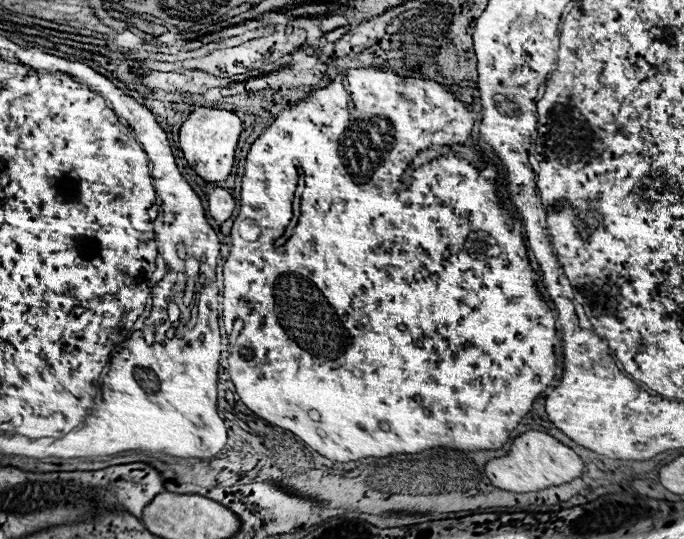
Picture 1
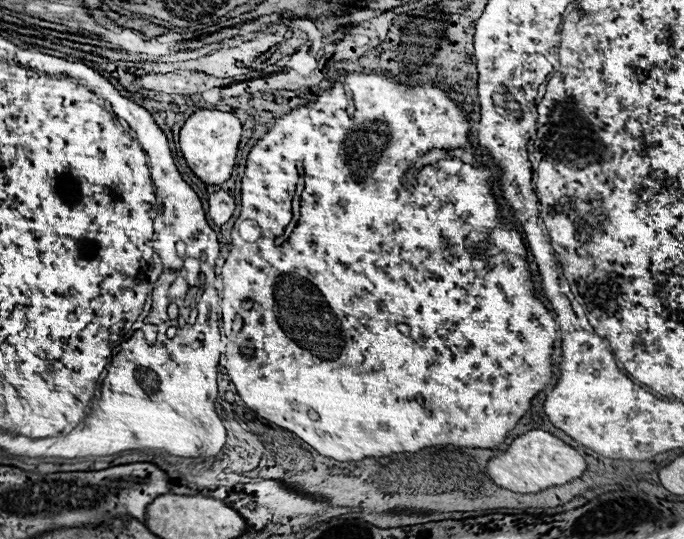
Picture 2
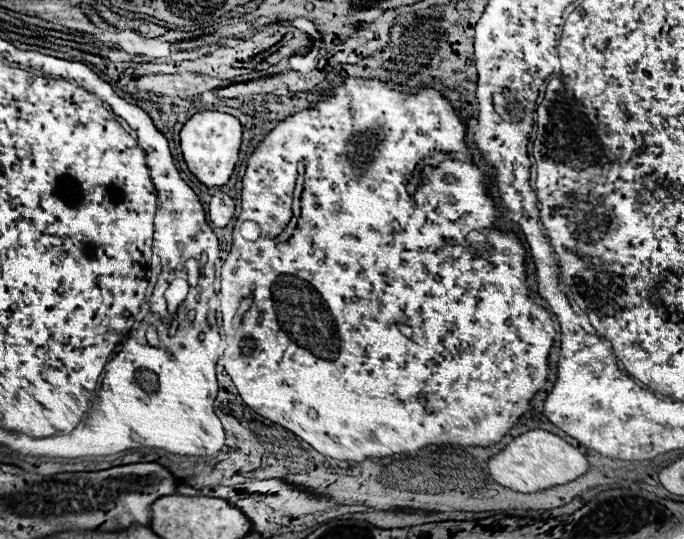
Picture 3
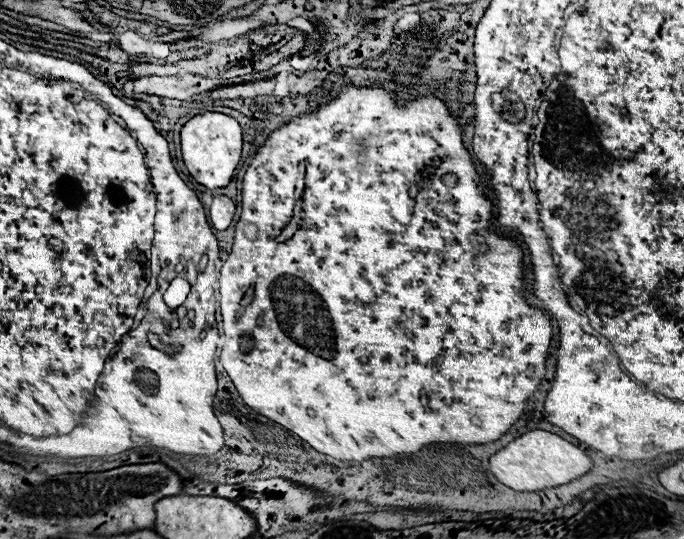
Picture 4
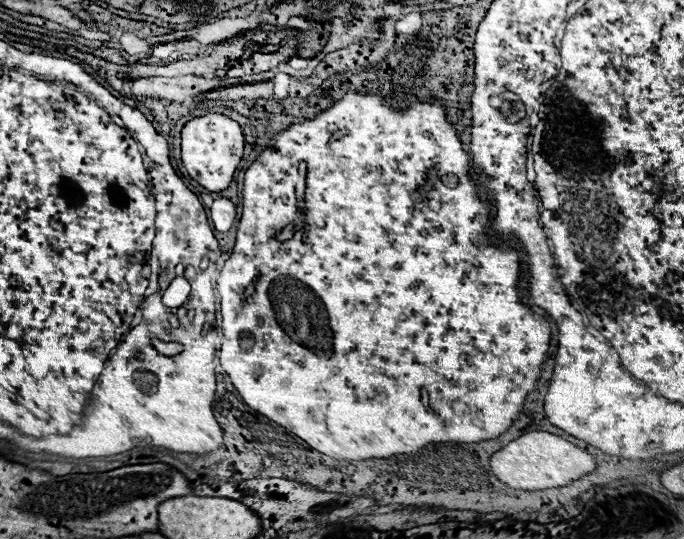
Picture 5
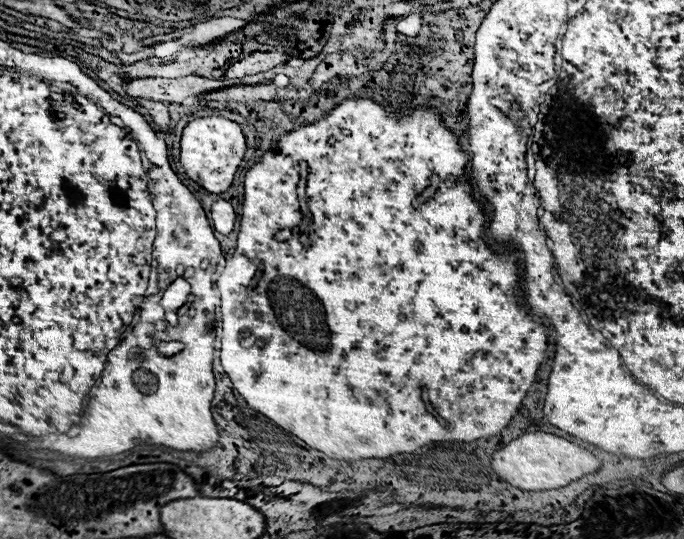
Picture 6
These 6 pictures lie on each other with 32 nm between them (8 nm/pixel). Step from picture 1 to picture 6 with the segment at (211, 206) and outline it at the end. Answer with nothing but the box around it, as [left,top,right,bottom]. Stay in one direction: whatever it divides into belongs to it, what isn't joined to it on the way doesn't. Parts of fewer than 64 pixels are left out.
[210,200,236,234]

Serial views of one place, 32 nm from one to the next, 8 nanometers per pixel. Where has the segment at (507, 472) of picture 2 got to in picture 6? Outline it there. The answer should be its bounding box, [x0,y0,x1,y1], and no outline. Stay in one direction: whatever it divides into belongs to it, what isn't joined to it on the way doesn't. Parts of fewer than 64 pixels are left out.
[492,432,600,490]

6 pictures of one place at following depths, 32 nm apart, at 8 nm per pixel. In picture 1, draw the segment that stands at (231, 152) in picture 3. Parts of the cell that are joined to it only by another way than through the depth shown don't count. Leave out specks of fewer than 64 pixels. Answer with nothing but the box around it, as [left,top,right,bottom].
[180,108,242,182]

